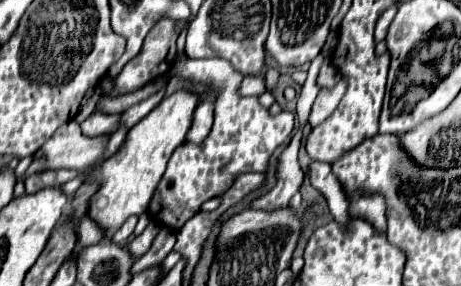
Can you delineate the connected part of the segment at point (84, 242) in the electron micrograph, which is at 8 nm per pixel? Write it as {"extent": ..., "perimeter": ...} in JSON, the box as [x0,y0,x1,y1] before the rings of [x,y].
{"extent":[79,217,104,247],"perimeter":[[[85,217],[79,223],[79,245],[87,247],[87,245],[94,245],[102,241],[104,234],[101,228],[94,222]]]}

